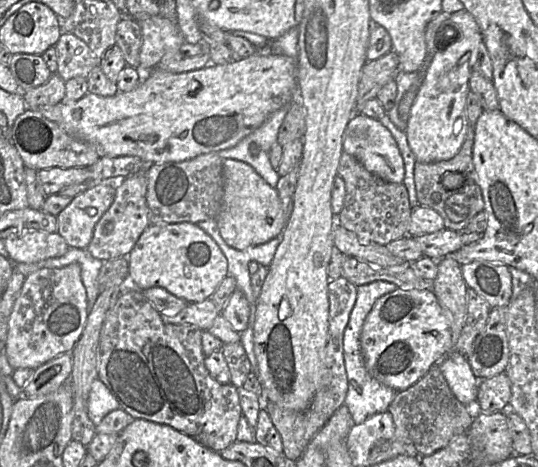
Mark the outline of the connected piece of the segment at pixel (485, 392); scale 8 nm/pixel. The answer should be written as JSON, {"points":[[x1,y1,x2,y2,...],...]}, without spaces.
{"points":[[502,372,479,383,477,401,481,412,493,413,509,409,511,399,511,382]]}

